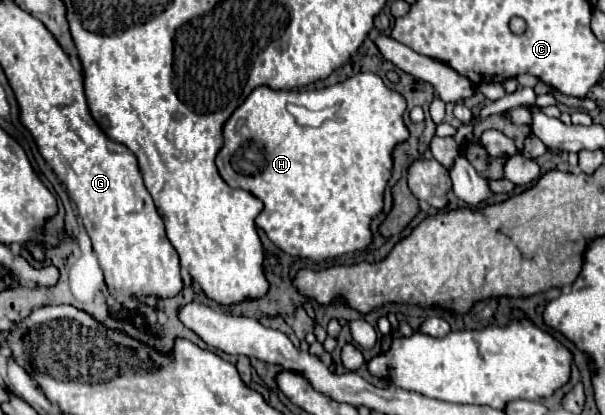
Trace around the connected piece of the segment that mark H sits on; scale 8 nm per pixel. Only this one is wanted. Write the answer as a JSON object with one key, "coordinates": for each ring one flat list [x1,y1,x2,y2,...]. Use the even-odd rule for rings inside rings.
{"coordinates":[[374,72,356,74,330,88,308,90,272,90,258,86,244,104,232,114,224,126,224,148,216,156,220,176,234,188,242,188,262,200,264,210,256,218,256,226,286,254,308,258,314,262,332,260,342,254,364,250,372,242,372,220,384,210,384,190,392,176,392,152,410,136,404,124,406,100,390,90],[288,102,340,106,338,120,326,120,322,126,298,126,286,112]]}

